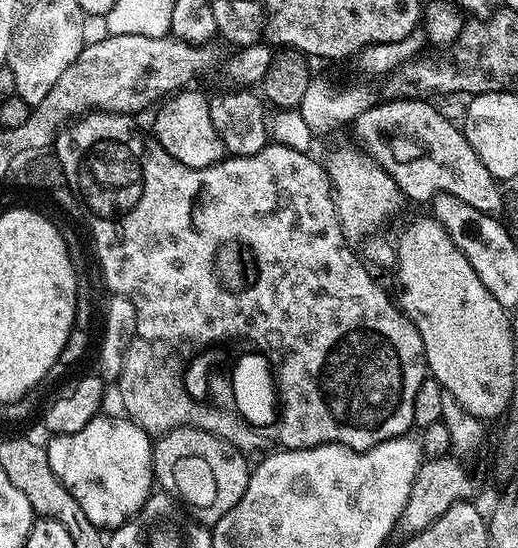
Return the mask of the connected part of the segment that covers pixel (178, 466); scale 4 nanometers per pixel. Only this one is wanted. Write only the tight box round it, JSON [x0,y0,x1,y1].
[151,427,249,525]

